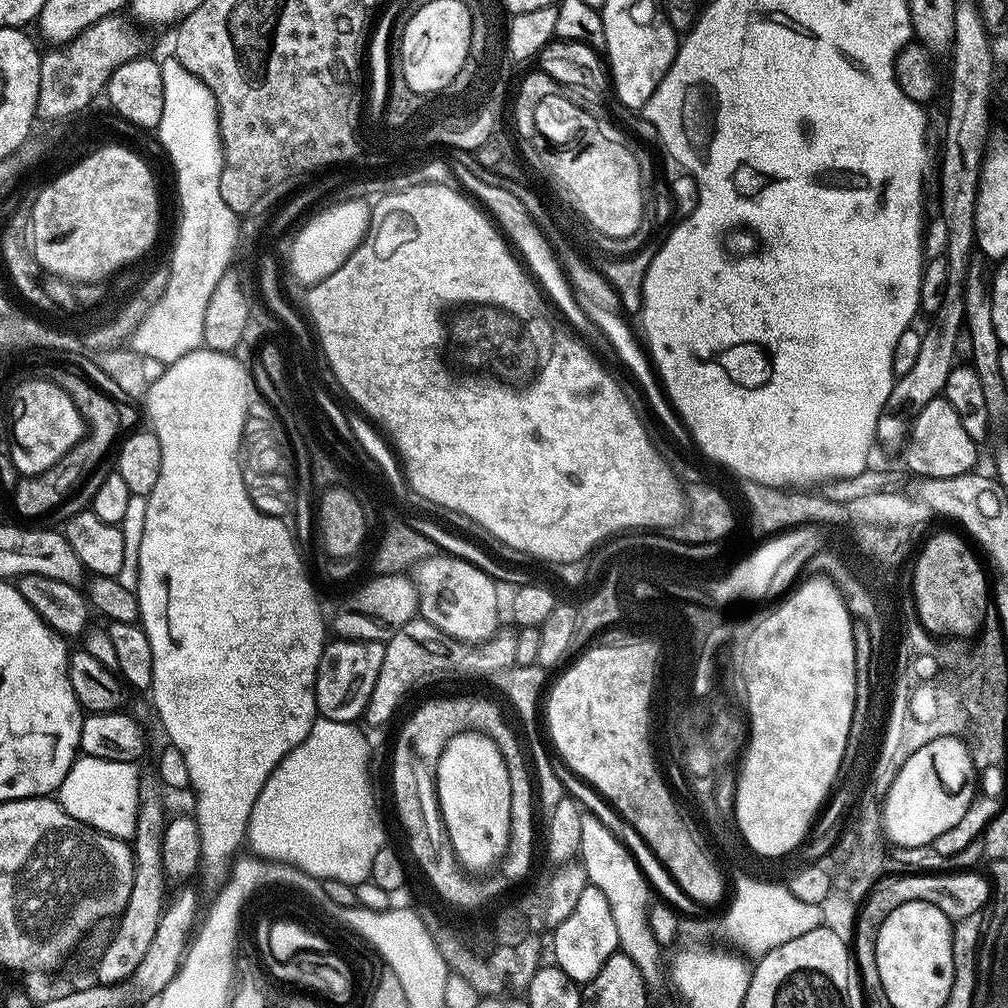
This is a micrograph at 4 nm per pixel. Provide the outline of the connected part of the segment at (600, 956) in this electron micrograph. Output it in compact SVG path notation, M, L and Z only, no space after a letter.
M588 884L586 890L582 890L570 918L566 918L566 922L558 925L551 935L552 952L556 955L555 967L561 968L580 986L593 980L598 970L602 970L602 966L618 951L620 946L614 917L610 914L610 902L606 902L602 890L598 890L598 886L593 884Z

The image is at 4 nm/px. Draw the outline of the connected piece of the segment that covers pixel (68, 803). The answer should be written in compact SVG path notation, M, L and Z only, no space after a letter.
M81 755L73 762L58 790L58 799L64 805L66 814L108 836L132 838L137 819L134 808L142 808L140 772L136 767L133 762L114 762Z

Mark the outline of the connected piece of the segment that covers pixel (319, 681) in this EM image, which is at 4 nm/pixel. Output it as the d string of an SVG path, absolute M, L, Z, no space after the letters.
M342 640L325 643L324 653L316 671L316 711L323 719L337 720L348 726L351 720L363 717L368 711L374 682L382 667L384 645L379 640Z

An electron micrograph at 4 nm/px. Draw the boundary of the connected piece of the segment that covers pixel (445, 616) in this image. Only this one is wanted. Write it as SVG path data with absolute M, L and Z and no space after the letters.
M437 554L434 556L426 557L424 559L419 559L415 561L414 567L410 572L410 579L412 581L413 587L416 588L416 606L419 615L426 622L430 622L438 630L442 630L447 636L452 636L457 642L465 642L464 640L469 640L470 643L476 644L479 640L488 640L491 638L492 634L496 630L496 626L500 622L500 596L496 593L496 587L498 587L497 581L491 576L488 576L482 569L478 566L472 564L469 561L463 560L461 557L456 557L447 554Z

